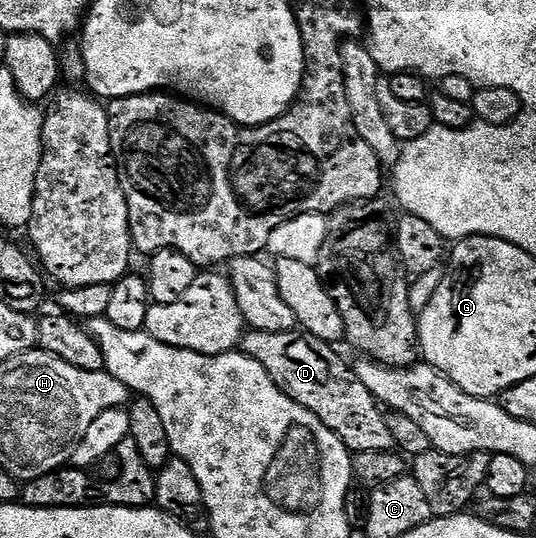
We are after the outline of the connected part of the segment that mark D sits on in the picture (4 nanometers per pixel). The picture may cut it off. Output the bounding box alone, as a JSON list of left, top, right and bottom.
[240,329,394,454]

